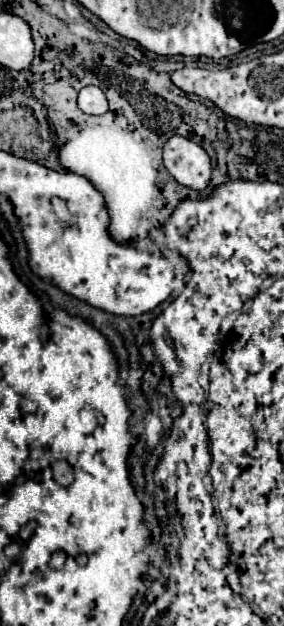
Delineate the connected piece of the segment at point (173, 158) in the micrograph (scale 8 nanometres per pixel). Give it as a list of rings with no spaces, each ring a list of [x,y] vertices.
[[[172,136],[164,144],[164,166],[182,186],[204,190],[212,176],[212,164],[206,150],[184,136]]]

